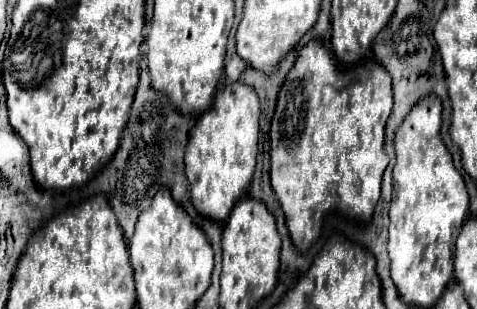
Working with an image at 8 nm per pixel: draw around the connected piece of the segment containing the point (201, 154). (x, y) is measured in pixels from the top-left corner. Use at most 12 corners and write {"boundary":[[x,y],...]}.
{"boundary":[[225,85],[193,127],[185,175],[225,223],[257,163],[259,99]]}

